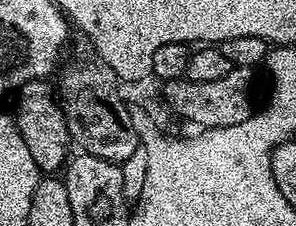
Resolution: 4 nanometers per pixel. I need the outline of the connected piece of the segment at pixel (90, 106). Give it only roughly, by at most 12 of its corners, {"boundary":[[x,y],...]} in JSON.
{"boundary":[[73,37],[58,101],[77,151],[124,164],[140,137],[118,76]]}

